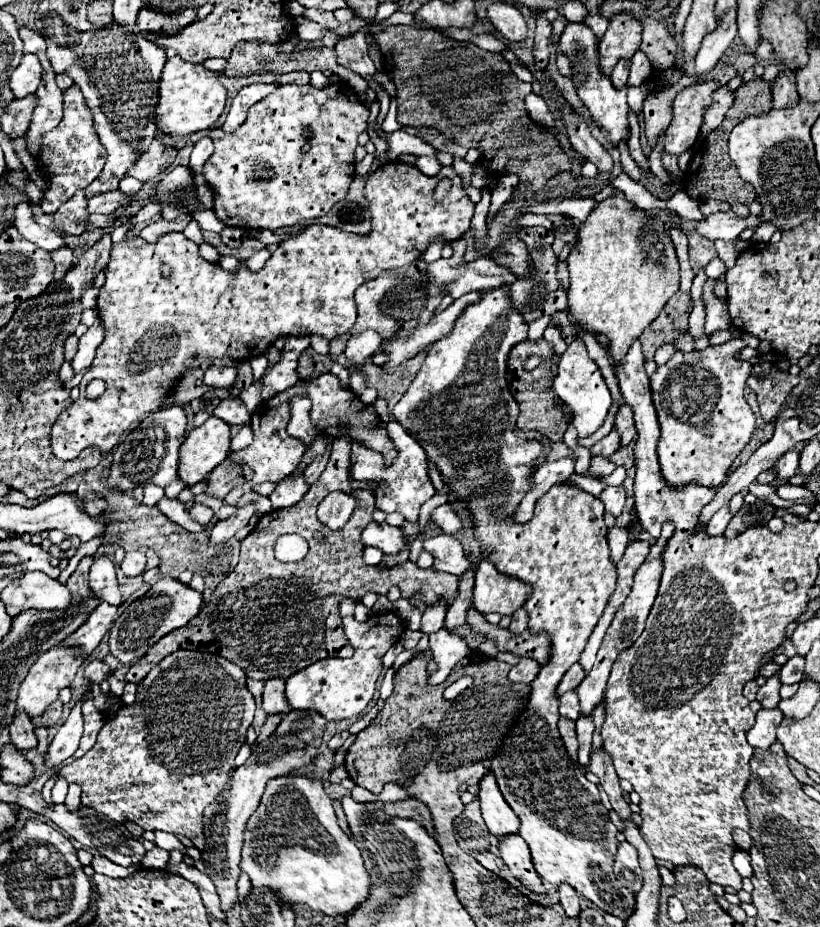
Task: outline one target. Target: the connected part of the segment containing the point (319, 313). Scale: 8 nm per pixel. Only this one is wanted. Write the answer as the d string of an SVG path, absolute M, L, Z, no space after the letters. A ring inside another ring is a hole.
M402 161L384 163L384 165L380 165L380 167L368 177L368 181L366 181L366 185L364 185L364 197L366 197L368 203L370 203L370 215L372 215L372 229L370 229L368 235L360 237L360 235L356 235L356 233L344 233L344 231L332 229L332 227L328 227L328 225L310 225L310 227L302 229L300 233L292 235L290 239L284 239L282 243L278 243L276 251L272 253L272 257L266 261L266 265L264 265L260 271L250 271L250 269L246 267L246 261L240 261L240 265L238 265L236 271L224 271L218 263L210 263L210 261L202 259L200 253L198 253L198 245L196 245L194 241L186 239L182 233L168 233L168 235L160 237L158 243L146 243L142 237L134 237L132 241L122 241L120 245L112 247L112 257L110 257L110 265L108 265L108 273L106 273L106 283L104 283L104 287L100 289L100 295L98 295L98 317L100 317L100 321L102 321L102 325L104 325L104 331L106 331L106 333L104 333L104 341L102 341L100 347L96 349L96 357L94 357L92 365L86 369L86 373L84 373L84 377L82 377L82 381L80 381L80 385L78 385L78 387L80 387L80 399L74 401L68 409L64 409L62 415L56 419L56 423L54 423L54 427L52 427L50 439L52 439L52 451L54 451L54 455L56 455L58 459L68 461L68 459L78 457L80 451L86 449L88 445L96 445L96 447L102 449L102 451L110 451L110 449L118 443L120 435L122 435L134 421L140 421L140 419L148 417L148 413L154 413L154 411L158 411L158 409L162 407L162 403L164 403L164 399L168 397L168 393L172 391L172 387L188 373L188 369L200 367L204 361L212 361L212 359L218 359L218 357L228 357L228 359L232 359L232 361L246 361L248 357L254 357L254 355L260 355L260 353L268 351L268 347L270 347L276 339L280 339L280 337L292 337L292 335L294 335L294 337L304 337L304 335L314 335L314 333L318 333L318 335L322 335L322 337L326 337L326 339L334 339L334 337L338 337L338 335L342 335L342 333L348 333L348 329L350 329L350 327L354 325L354 321L356 321L354 291L356 291L364 281L376 279L376 277L378 277L380 273L384 273L384 271L408 269L408 267L428 249L428 245L430 245L436 237L444 237L446 243L452 243L452 241L460 239L460 237L470 229L470 219L472 219L472 213L474 213L474 203L472 203L472 201L468 199L468 195L464 193L464 189L462 189L462 179L456 175L456 171L454 171L452 167L442 167L438 175L428 177L428 175L420 173L418 167L406 165L406 163L402 163ZM442 177L452 179L452 189L450 189L450 193L444 197L444 201L436 201L436 199L432 197L432 193L434 193L436 183L438 183ZM164 265L170 267L170 275L168 275L168 277L162 275L162 267L164 267ZM92 379L102 379L102 381L106 381L106 391L104 391L98 399L94 399L94 401L90 401L90 399L84 397L84 387L86 387Z

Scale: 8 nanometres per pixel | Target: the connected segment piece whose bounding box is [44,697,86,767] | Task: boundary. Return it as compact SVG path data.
M82 697L70 711L70 717L66 719L66 723L58 729L56 737L52 739L50 747L48 747L48 753L46 753L46 765L54 767L58 763L62 763L64 759L72 757L72 753L78 749L78 743L80 743L80 737L82 737L82 725L84 725L84 719L82 719L82 703L86 701L86 697Z

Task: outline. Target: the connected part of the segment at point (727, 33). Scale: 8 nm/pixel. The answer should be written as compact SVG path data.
M730 9L722 15L720 25L712 33L708 33L708 37L704 37L704 41L696 53L694 69L696 69L698 77L710 73L716 67L716 63L720 61L720 57L724 55L724 51L728 49L728 45L736 37L736 31L738 31L736 9Z

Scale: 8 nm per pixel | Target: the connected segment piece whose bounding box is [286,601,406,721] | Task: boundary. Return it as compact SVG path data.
M340 601L340 617L344 623L346 637L354 647L354 655L350 659L328 657L304 667L300 673L288 677L286 683L286 699L292 709L308 709L320 713L324 719L346 719L360 715L374 697L376 681L382 671L382 655L400 641L404 633L404 621L396 613L384 613L380 617L370 617L360 623L354 619L354 601Z

